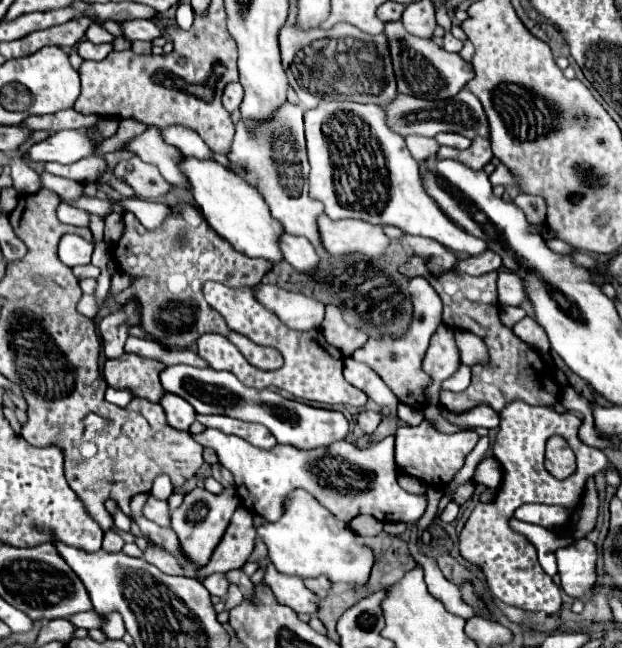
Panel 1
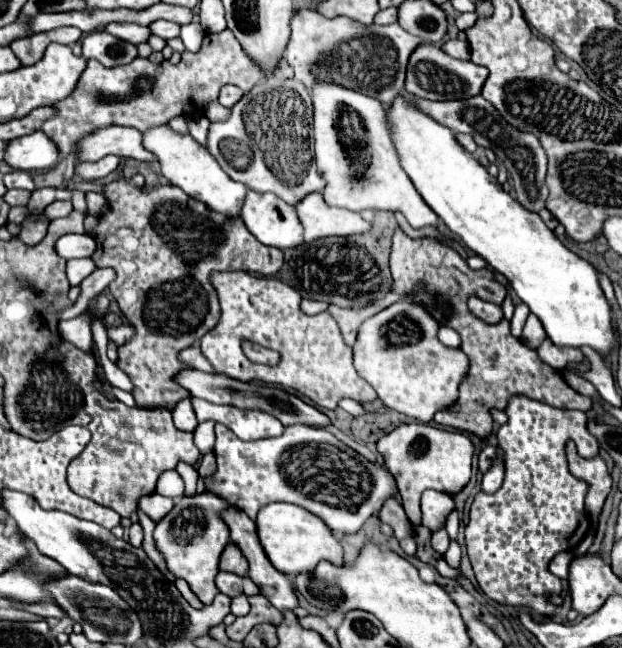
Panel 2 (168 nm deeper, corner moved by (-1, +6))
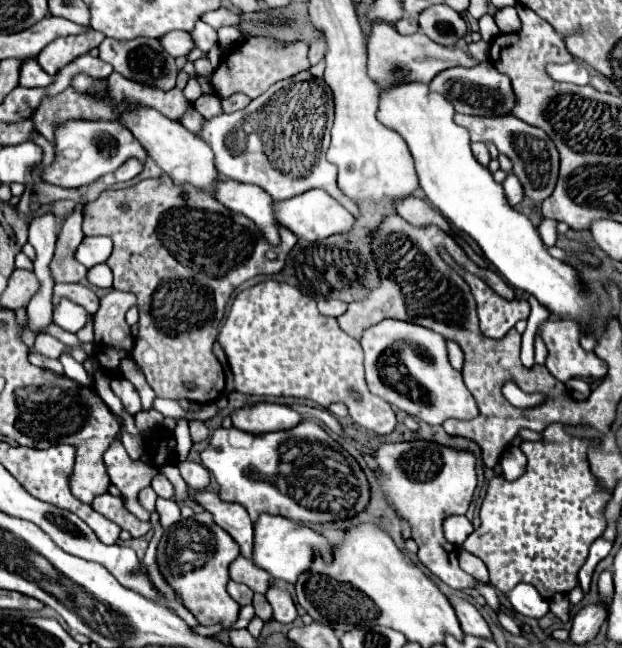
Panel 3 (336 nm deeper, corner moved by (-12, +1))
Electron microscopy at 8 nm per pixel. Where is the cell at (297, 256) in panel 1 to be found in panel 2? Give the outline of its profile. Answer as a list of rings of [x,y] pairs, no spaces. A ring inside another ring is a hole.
[[[249,191],[243,203],[241,219],[263,245],[295,249],[305,243],[295,209],[271,193]]]

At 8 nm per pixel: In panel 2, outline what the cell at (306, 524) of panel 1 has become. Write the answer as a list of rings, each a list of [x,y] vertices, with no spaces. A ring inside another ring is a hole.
[[[269,503],[257,515],[257,533],[259,541],[273,563],[273,567],[285,575],[297,575],[313,571],[319,561],[327,559],[335,565],[343,565],[343,545],[331,533],[331,529],[307,509],[301,509],[293,503]]]

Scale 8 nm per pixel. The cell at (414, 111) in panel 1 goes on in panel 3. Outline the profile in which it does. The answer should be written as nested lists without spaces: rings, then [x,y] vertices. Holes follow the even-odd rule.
[[[456,114],[454,120],[456,120],[456,124],[464,126],[470,132],[472,142],[494,142],[496,148],[512,160],[514,174],[522,182],[522,188],[524,188],[528,198],[532,198],[534,202],[542,202],[554,192],[554,186],[556,186],[556,180],[558,180],[560,158],[558,158],[558,150],[556,150],[554,142],[548,138],[548,134],[544,130],[526,124],[516,116],[480,118],[480,116]]]

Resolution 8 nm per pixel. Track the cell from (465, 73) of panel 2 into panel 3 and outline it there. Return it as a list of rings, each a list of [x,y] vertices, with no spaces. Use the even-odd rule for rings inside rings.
[[[484,62],[474,68],[450,68],[440,72],[432,82],[430,90],[446,94],[446,98],[454,104],[456,112],[470,114],[470,116],[500,116],[500,114],[512,114],[512,108],[516,106],[516,98],[512,94],[510,78],[494,70],[492,62]]]

